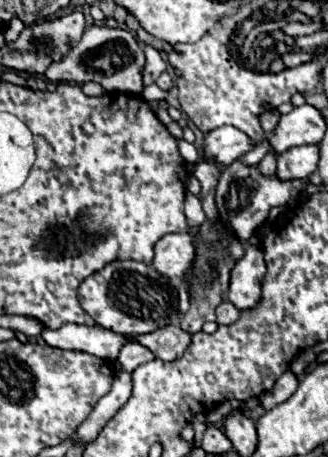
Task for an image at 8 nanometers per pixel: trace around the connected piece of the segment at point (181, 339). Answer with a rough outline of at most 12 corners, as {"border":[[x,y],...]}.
{"border":[[168,324],[136,340],[160,360],[176,360],[192,334]]}

